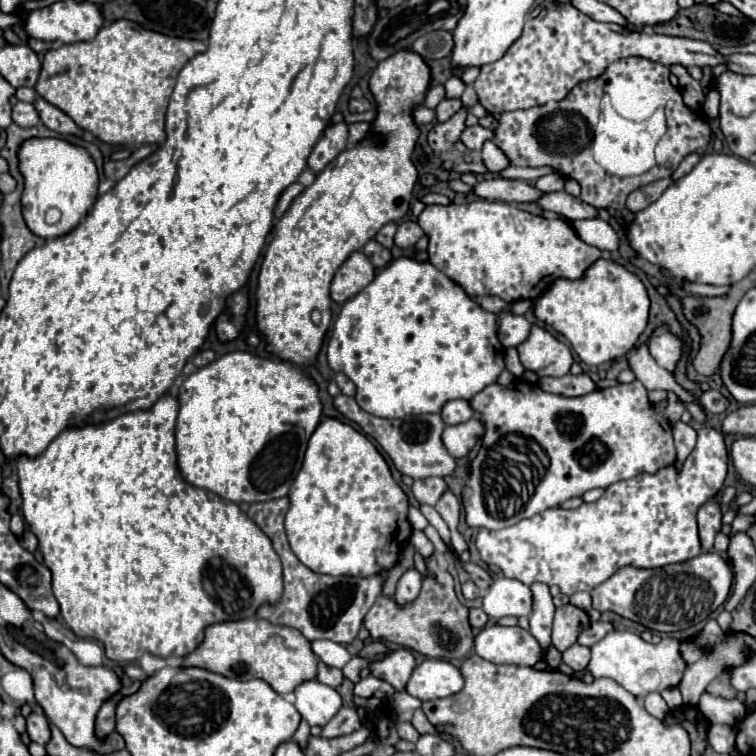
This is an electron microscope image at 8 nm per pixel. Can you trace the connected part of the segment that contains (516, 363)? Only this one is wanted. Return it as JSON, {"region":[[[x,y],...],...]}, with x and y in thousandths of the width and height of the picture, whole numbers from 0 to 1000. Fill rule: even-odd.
{"region":[[[675,459],[675,462],[669,464],[667,478],[669,478],[669,488],[672,488],[680,499],[690,499],[690,493],[693,493],[693,483],[688,480],[685,462],[683,462],[683,459]]]}

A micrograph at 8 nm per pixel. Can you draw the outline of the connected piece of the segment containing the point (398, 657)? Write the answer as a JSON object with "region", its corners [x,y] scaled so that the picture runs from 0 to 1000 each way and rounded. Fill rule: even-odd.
{"region":[[[524,858],[516,866],[511,866],[505,874],[497,874],[489,880],[489,888],[495,896],[513,901],[524,914],[537,911],[537,901],[542,898],[542,890],[550,882],[550,872],[540,858]]]}

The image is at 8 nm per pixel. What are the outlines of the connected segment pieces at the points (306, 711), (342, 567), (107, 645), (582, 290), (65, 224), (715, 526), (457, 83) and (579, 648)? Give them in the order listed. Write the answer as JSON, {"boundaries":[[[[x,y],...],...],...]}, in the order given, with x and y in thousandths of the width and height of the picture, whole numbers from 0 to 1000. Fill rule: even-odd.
{"boundaries":[[[[418,898],[394,906],[389,919],[392,919],[389,933],[397,940],[399,951],[407,954],[407,959],[429,962],[452,935],[452,925],[447,914],[421,903]]],[[[426,552],[415,567],[399,620],[381,649],[381,660],[384,673],[376,684],[376,697],[384,726],[397,745],[415,758],[439,763],[492,763],[513,755],[524,747],[526,731],[545,705],[545,694],[540,689],[540,655],[521,636],[511,607],[484,575],[442,552]]],[[[220,520],[220,522],[214,522],[214,525],[204,533],[204,538],[198,538],[196,544],[167,546],[167,549],[159,549],[159,552],[153,552],[153,554],[148,554],[148,557],[140,557],[140,560],[132,560],[132,562],[119,562],[119,565],[106,565],[106,567],[103,567],[103,565],[93,565],[93,567],[82,570],[82,573],[63,589],[63,594],[61,594],[56,602],[50,602],[50,604],[45,604],[45,607],[40,607],[40,604],[24,604],[24,607],[21,607],[21,615],[24,615],[24,639],[26,639],[26,652],[29,652],[29,681],[32,681],[32,689],[34,694],[37,694],[37,700],[50,710],[50,726],[53,726],[53,731],[56,731],[56,737],[58,737],[58,747],[69,755],[69,782],[71,782],[71,790],[74,790],[77,798],[79,798],[82,816],[85,816],[87,827],[95,832],[95,837],[98,837],[101,843],[132,848],[132,851],[138,853],[140,869],[148,872],[148,874],[159,874],[159,877],[180,874],[180,872],[185,872],[190,864],[198,864],[198,866],[214,869],[214,872],[220,872],[220,869],[246,869],[246,866],[251,866],[251,864],[267,851],[267,845],[270,845],[270,832],[272,832],[275,827],[296,824],[296,821],[315,821],[315,819],[325,819],[325,816],[331,819],[331,816],[339,813],[339,808],[341,808],[349,798],[362,800],[362,798],[373,790],[373,747],[370,747],[370,739],[368,739],[365,729],[360,726],[357,713],[341,700],[341,694],[339,694],[336,689],[331,689],[331,684],[328,684],[312,665],[299,663],[299,660],[288,657],[286,652],[278,652],[278,649],[254,644],[254,642],[249,642],[249,639],[241,634],[241,628],[238,628],[238,623],[235,623],[235,615],[233,615],[233,591],[230,591],[230,586],[233,586],[233,581],[230,581],[233,549],[235,549],[235,528]]],[[[791,343],[770,369],[738,369],[722,388],[704,398],[709,422],[743,440],[762,470],[778,483],[796,483],[825,472],[849,443],[857,427],[860,396],[849,372],[810,343]]],[[[40,184],[40,187],[29,189],[29,197],[26,197],[24,208],[26,208],[26,226],[34,237],[32,255],[29,255],[29,284],[32,284],[32,292],[34,292],[37,303],[45,311],[58,313],[58,316],[82,313],[82,311],[93,308],[95,303],[101,303],[114,290],[119,274],[124,271],[124,266],[130,261],[130,224],[124,218],[122,208],[116,205],[116,200],[108,197],[108,194],[101,194],[90,187],[82,187],[82,184]],[[69,274],[77,276],[82,282],[82,287],[79,287],[77,295],[63,298],[58,292],[58,287],[61,287],[61,279],[69,276]]],[[[944,663],[931,665],[923,673],[923,702],[926,702],[926,718],[929,729],[939,729],[947,705],[955,697],[955,679]]],[[[595,102],[595,104],[587,110],[587,115],[590,115],[590,128],[593,128],[593,131],[608,131],[608,126],[611,126],[611,120],[614,120],[614,110],[611,110],[606,102]]],[[[762,851],[762,853],[751,856],[751,858],[743,864],[743,872],[746,872],[746,877],[751,877],[759,888],[770,888],[770,885],[775,885],[775,880],[778,880],[778,874],[780,874],[780,858]]]]}

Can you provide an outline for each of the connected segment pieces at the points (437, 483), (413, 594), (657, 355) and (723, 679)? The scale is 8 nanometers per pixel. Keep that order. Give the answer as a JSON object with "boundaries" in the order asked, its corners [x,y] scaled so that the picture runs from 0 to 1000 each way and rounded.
{"boundaries":[[[[585,631],[550,634],[545,642],[545,652],[553,660],[553,665],[563,665],[563,668],[577,668],[577,663],[587,655],[590,647],[593,647],[593,642]]],[[[542,753],[529,763],[521,795],[526,800],[537,800],[537,798],[542,798],[542,795],[548,795],[553,790],[556,779],[558,779],[558,763],[556,763],[556,758],[550,753]]],[[[878,440],[878,443],[862,446],[857,451],[860,470],[868,475],[868,480],[873,485],[878,485],[886,493],[892,493],[892,488],[894,488],[894,483],[899,478],[902,459],[905,459],[905,451],[892,440]]],[[[955,890],[952,896],[947,896],[937,909],[934,909],[937,917],[942,919],[950,919],[950,922],[958,922],[958,925],[968,925],[974,922],[974,914],[968,911],[966,901],[963,901],[963,890]]]]}

